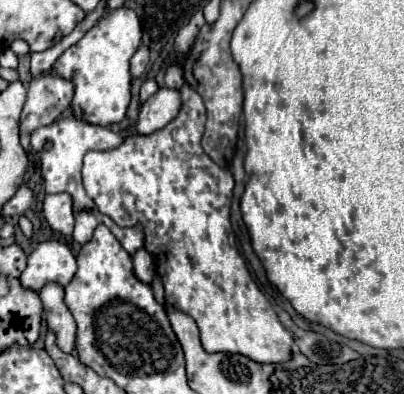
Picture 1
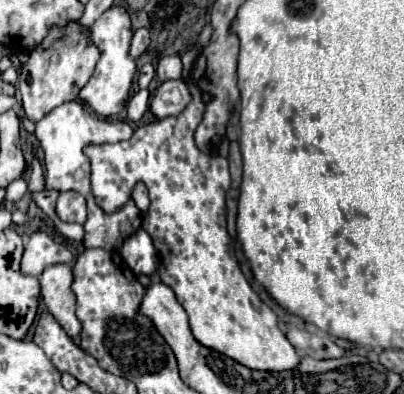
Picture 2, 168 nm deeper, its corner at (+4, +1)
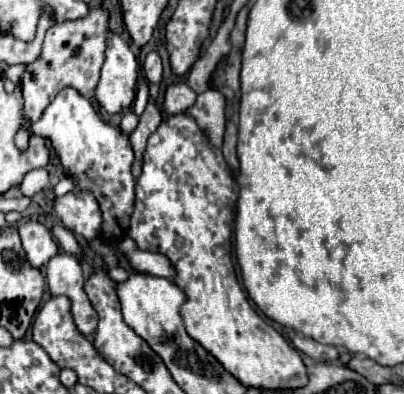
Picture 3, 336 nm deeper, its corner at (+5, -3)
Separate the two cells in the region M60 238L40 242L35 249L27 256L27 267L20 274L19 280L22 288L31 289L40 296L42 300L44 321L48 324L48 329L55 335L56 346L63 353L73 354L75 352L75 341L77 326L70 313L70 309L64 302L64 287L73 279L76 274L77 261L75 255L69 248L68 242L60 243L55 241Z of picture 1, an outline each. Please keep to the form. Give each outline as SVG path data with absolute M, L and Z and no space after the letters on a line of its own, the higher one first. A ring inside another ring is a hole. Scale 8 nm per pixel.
M60 238L40 242L27 256L27 267L20 274L22 288L40 293L44 286L55 283L66 287L76 274L77 261L68 242L55 241Z
M50 283L41 289L39 296L44 306L44 321L48 324L49 331L55 335L56 346L63 353L73 354L77 326L70 309L64 302L64 288Z

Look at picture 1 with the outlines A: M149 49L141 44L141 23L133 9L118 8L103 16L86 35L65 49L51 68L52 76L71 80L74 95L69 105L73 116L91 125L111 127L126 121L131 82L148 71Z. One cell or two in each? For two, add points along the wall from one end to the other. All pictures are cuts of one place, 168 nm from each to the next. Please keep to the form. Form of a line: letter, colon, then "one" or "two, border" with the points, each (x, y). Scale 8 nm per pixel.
A: two, border (142, 45), (129, 59), (128, 69), (133, 78)

